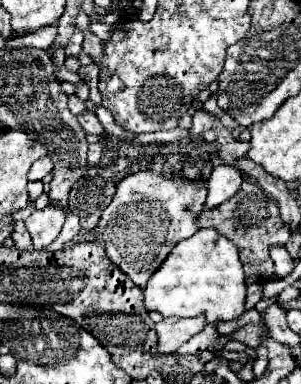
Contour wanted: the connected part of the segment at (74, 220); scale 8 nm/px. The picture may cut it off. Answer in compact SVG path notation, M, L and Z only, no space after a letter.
M71 211L65 212L65 215L66 221L61 233L53 243L44 248L44 251L55 252L61 249L65 243L73 241L75 236L81 232L82 228L79 223L79 218Z

